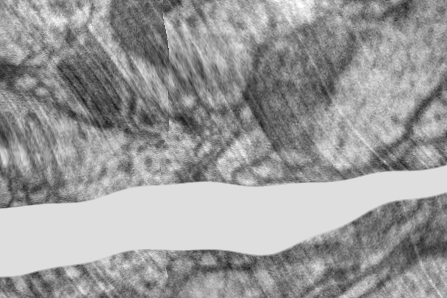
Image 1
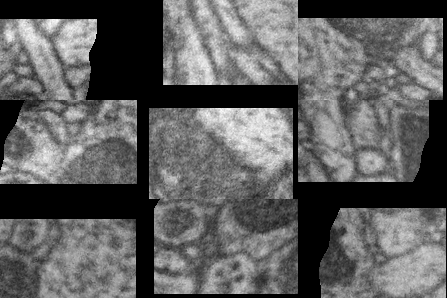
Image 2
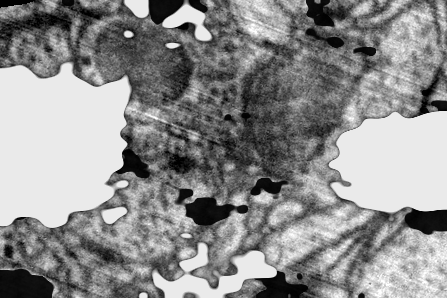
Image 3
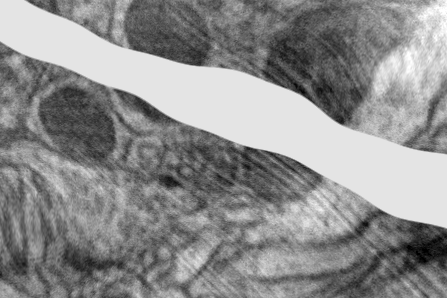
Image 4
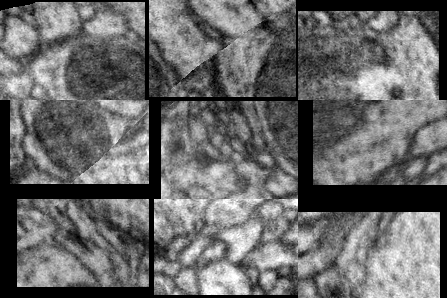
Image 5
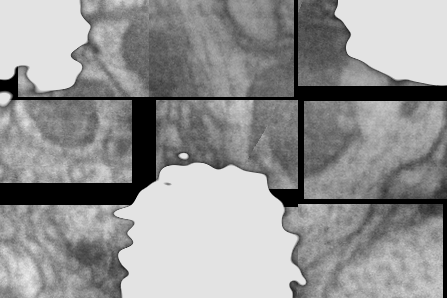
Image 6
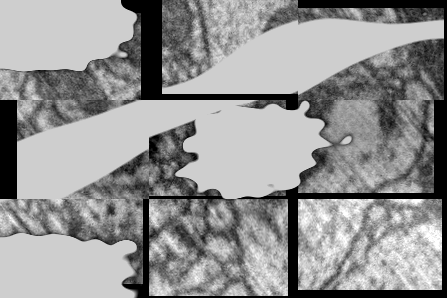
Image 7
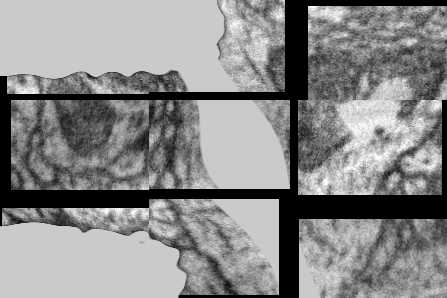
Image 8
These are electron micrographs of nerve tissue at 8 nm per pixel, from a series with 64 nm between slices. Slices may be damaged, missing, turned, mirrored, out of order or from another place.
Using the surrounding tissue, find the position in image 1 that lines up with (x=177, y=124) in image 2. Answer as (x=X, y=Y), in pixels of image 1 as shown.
(x=344, y=50)

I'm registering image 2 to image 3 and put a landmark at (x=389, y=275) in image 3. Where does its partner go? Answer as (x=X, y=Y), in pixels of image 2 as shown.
(x=266, y=15)

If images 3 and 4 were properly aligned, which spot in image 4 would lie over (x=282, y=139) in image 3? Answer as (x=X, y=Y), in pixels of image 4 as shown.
(x=276, y=170)

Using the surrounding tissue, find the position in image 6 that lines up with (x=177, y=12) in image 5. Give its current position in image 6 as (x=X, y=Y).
(x=212, y=10)

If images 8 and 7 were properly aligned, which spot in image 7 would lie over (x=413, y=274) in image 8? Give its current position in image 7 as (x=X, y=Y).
(x=389, y=246)

